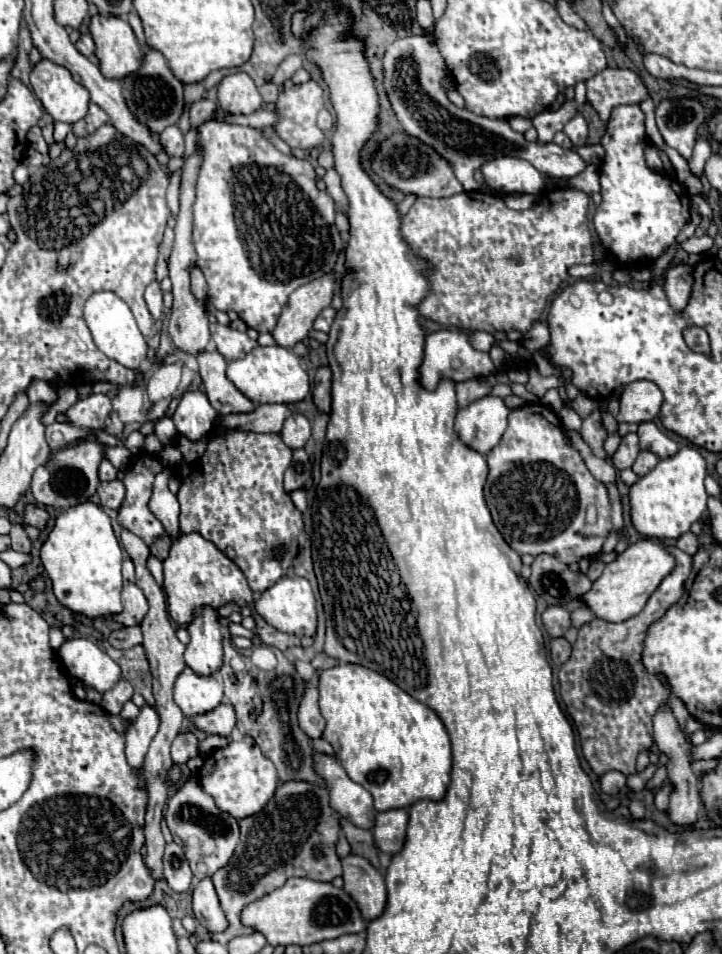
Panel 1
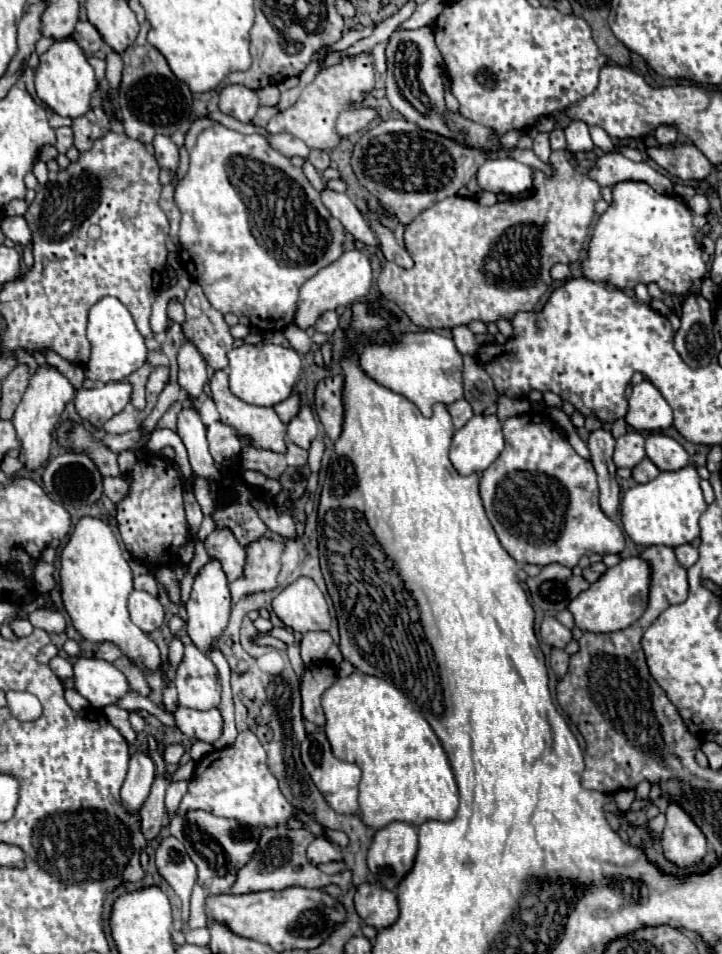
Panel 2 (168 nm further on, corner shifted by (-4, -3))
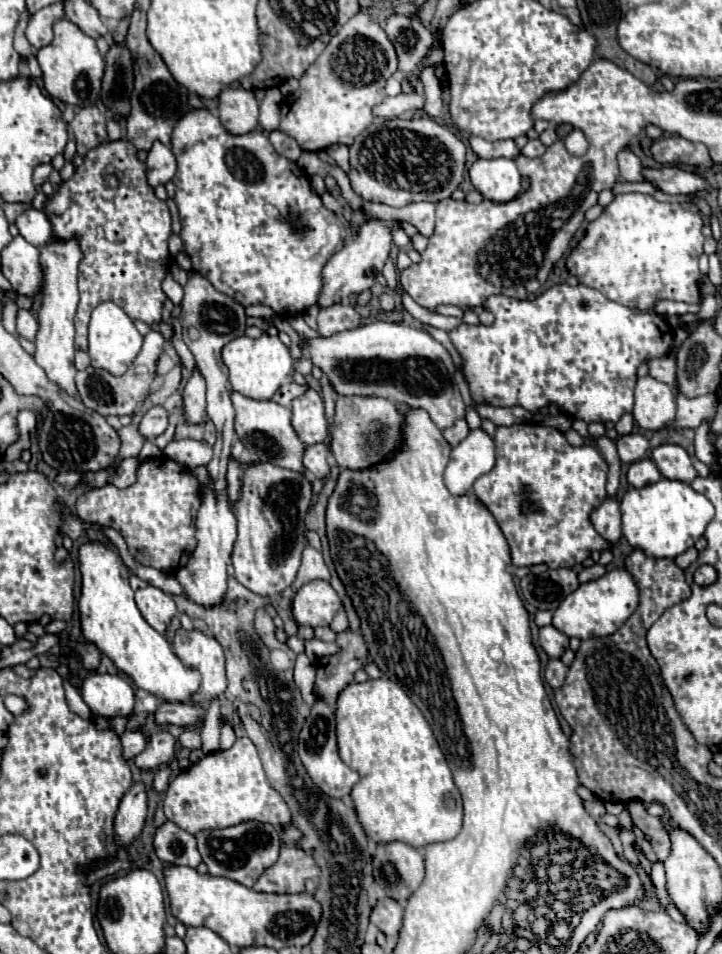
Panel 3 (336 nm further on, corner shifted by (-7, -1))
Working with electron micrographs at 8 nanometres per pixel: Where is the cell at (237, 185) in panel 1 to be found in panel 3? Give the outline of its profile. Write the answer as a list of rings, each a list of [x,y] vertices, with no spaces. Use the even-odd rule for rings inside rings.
[[[200,108],[200,110],[192,110],[188,114],[184,114],[174,130],[172,130],[172,152],[176,156],[176,162],[178,162],[178,170],[172,178],[172,182],[176,184],[176,196],[174,196],[174,202],[180,210],[180,222],[182,222],[182,232],[180,232],[180,238],[184,242],[184,252],[190,256],[192,260],[192,268],[196,272],[200,272],[202,276],[206,276],[212,286],[218,290],[218,292],[224,292],[224,294],[230,294],[232,298],[238,298],[238,302],[242,302],[242,306],[252,306],[252,304],[266,304],[270,308],[274,308],[276,314],[300,314],[300,312],[306,312],[306,308],[310,308],[312,304],[316,304],[318,296],[320,296],[320,290],[322,290],[322,270],[328,262],[328,258],[338,250],[342,248],[342,240],[344,240],[344,226],[342,222],[338,220],[338,216],[330,210],[326,210],[322,206],[322,200],[320,196],[312,190],[310,182],[308,182],[308,176],[298,168],[296,162],[280,156],[274,146],[270,144],[268,140],[268,134],[264,132],[248,132],[244,136],[232,136],[228,134],[220,120],[216,116],[212,116],[206,108]]]

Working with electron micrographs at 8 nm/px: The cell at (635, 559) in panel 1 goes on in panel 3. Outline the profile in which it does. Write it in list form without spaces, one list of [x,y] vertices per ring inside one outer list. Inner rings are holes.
[[[616,568],[606,572],[602,578],[594,582],[580,584],[578,590],[568,594],[554,610],[552,626],[564,632],[568,638],[574,636],[586,640],[592,636],[610,636],[626,622],[626,618],[636,610],[636,606],[638,606],[638,588],[632,576],[624,568]]]

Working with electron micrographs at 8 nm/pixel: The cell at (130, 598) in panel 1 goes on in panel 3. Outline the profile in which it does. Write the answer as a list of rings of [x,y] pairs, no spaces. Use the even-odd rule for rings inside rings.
[[[146,586],[136,590],[136,604],[138,610],[142,612],[144,620],[154,628],[160,630],[162,634],[166,634],[174,614],[176,614],[176,604],[172,600],[170,594],[162,592],[156,586]]]

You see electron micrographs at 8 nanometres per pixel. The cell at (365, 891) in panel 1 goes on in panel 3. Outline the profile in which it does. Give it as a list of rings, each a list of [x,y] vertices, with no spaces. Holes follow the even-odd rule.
[[[384,898],[378,900],[378,904],[374,906],[370,920],[388,936],[388,938],[396,938],[400,928],[402,928],[402,908],[396,900],[392,898]]]

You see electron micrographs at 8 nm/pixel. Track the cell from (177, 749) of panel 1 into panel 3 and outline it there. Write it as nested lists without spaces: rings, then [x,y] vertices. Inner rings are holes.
[[[160,730],[150,736],[150,742],[146,744],[144,752],[140,752],[134,758],[134,764],[140,770],[152,770],[152,768],[168,762],[170,758],[174,758],[174,738],[170,732]]]

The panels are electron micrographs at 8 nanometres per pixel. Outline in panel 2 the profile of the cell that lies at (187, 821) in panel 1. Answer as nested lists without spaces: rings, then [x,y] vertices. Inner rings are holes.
[[[191,810],[185,816],[173,816],[169,822],[169,832],[175,836],[191,856],[197,866],[199,878],[197,882],[211,894],[227,894],[231,884],[235,882],[235,872],[251,860],[251,852],[255,852],[255,844],[259,838],[259,830],[241,824],[231,818],[219,818],[203,810]]]

